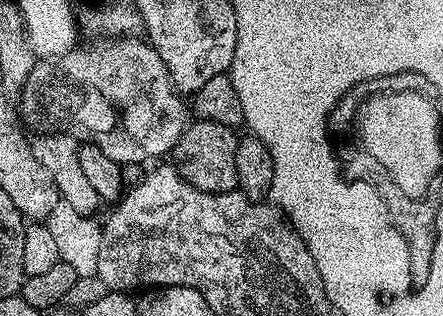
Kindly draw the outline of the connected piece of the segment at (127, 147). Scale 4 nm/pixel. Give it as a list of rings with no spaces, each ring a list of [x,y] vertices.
[[[119,39],[114,43],[91,43],[88,49],[76,47],[68,53],[62,53],[61,56],[54,59],[36,60],[33,71],[29,75],[29,79],[25,83],[25,87],[21,90],[21,98],[23,97],[23,105],[27,109],[47,109],[47,121],[52,130],[60,133],[70,133],[76,141],[89,145],[101,147],[101,151],[105,155],[109,155],[109,159],[113,159],[119,166],[128,167],[127,165],[139,165],[142,161],[154,162],[156,159],[163,157],[174,150],[175,144],[181,139],[181,135],[187,130],[189,124],[189,109],[183,106],[184,98],[181,96],[175,84],[171,81],[169,71],[165,67],[165,63],[161,63],[161,55],[157,55],[157,51],[146,40],[140,39]]]

